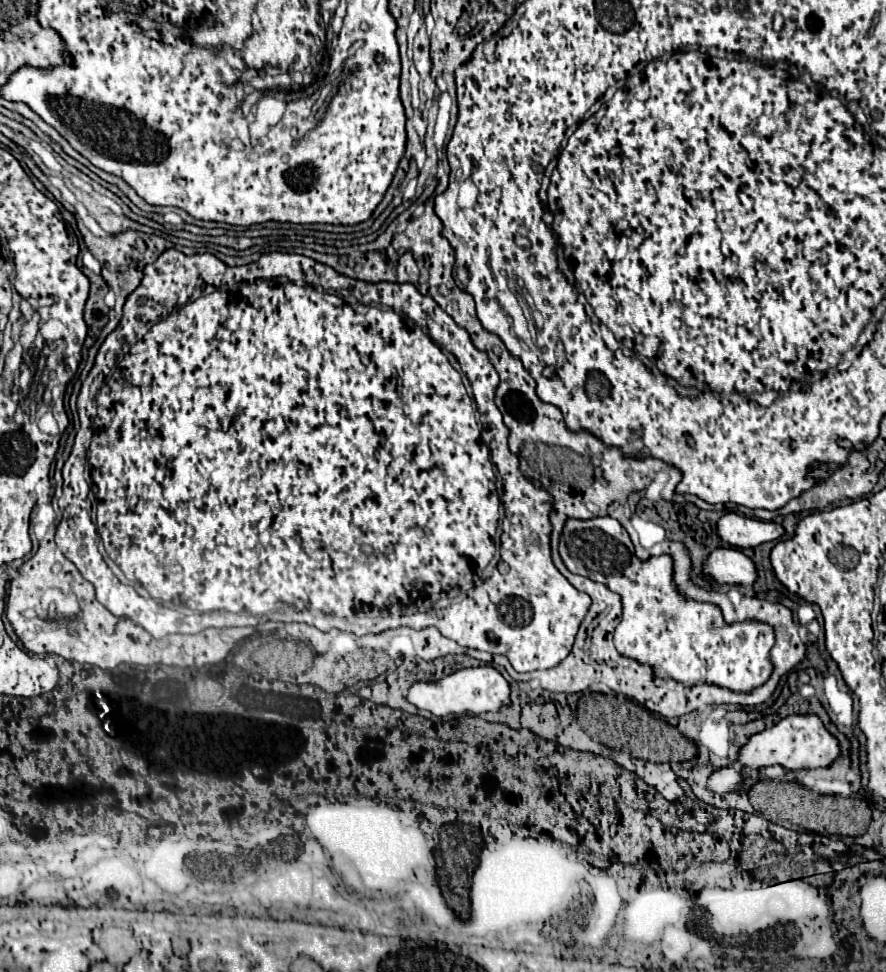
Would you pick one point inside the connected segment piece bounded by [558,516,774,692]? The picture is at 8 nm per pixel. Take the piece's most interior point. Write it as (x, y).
(688, 641)

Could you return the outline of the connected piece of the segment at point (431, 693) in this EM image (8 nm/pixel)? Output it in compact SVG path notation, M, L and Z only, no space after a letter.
M476 666L476 668L462 668L456 670L440 680L416 680L410 684L408 688L408 696L406 700L410 704L414 704L416 708L428 710L434 716L448 716L448 714L456 714L456 716L464 716L464 714L482 714L482 712L490 712L490 710L498 710L502 704L508 704L508 682L502 678L502 674L498 670L494 670L492 666Z

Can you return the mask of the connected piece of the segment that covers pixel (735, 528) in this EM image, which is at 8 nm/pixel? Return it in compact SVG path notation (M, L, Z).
M734 512L724 514L718 520L718 536L734 548L754 548L762 542L778 540L784 534L784 528L776 522L764 522L746 518Z

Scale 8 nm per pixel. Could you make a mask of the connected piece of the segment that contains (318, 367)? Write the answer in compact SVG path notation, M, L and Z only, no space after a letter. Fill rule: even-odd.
M170 248L154 264L148 264L144 268L144 278L140 286L128 296L128 302L124 304L124 316L118 328L101 345L86 382L80 382L80 392L76 400L82 430L78 432L70 458L62 468L64 486L62 498L58 500L62 520L56 528L56 544L62 554L76 564L80 574L94 584L100 604L104 604L116 616L132 618L154 638L162 638L172 632L196 634L210 626L258 626L268 620L306 622L324 632L330 628L338 628L344 632L354 632L356 636L370 632L376 634L386 628L398 626L410 626L414 630L436 626L442 636L458 642L460 646L506 656L516 672L554 668L570 654L578 626L588 612L590 598L584 592L576 590L552 564L552 526L548 522L552 510L552 496L546 490L536 490L524 478L524 474L520 474L516 456L508 454L508 430L498 414L498 408L492 402L492 392L496 390L496 386L498 372L490 364L488 356L476 350L470 342L468 332L460 328L432 298L422 296L414 284L368 284L352 280L344 274L338 274L326 264L314 262L312 258L298 254L270 252L260 256L258 262L230 268L212 254L184 256L176 248ZM442 350L448 350L456 356L460 372L450 366ZM460 374L468 378L474 402L482 412L484 424L490 426L486 430L492 432L492 446L486 446L480 438L480 428L472 412L472 398L466 394ZM492 464L502 476L502 504L506 510L498 554L492 538L496 534L500 498L494 486L496 476ZM372 544L380 544L378 560L376 554L374 560L370 560L372 552L368 552L368 548ZM474 578L484 578L484 582L480 586L474 586Z

